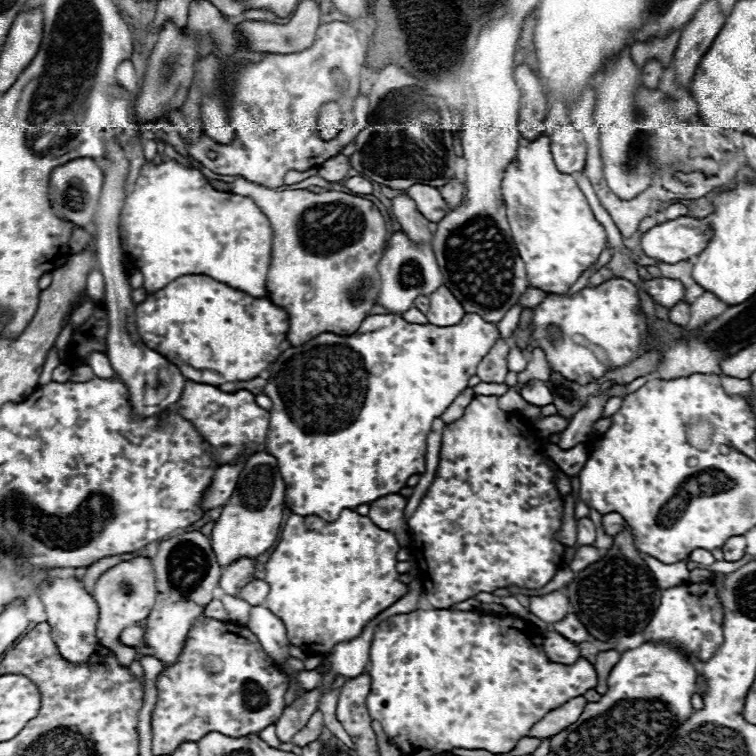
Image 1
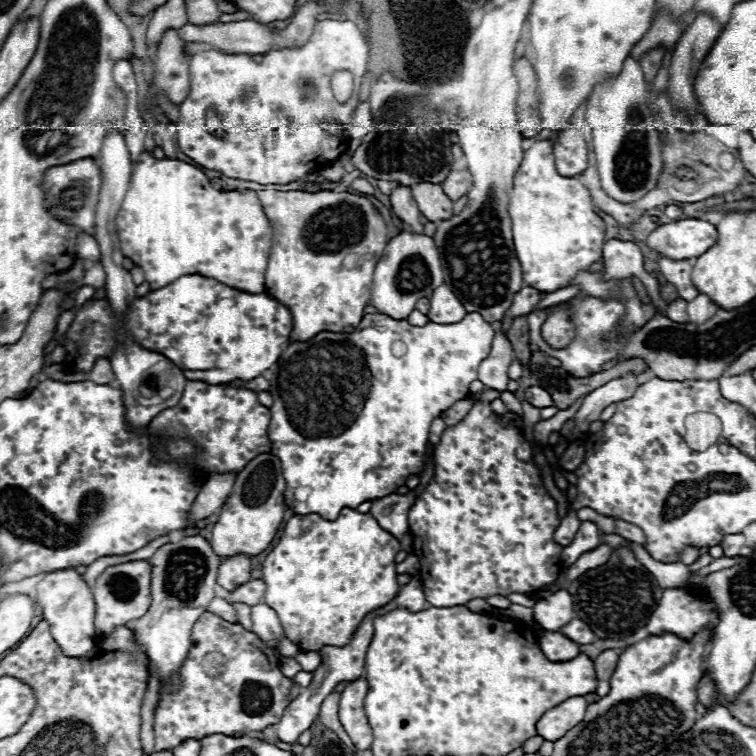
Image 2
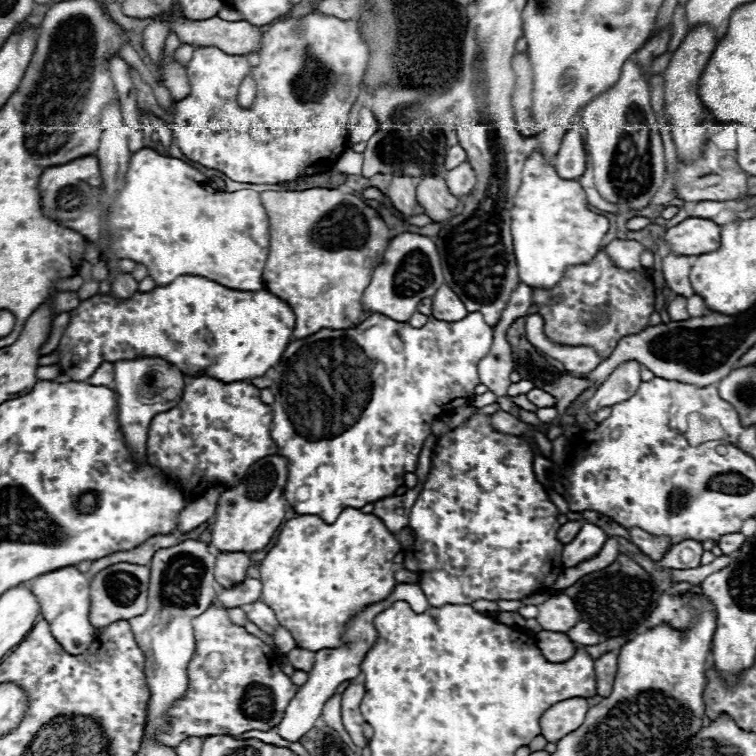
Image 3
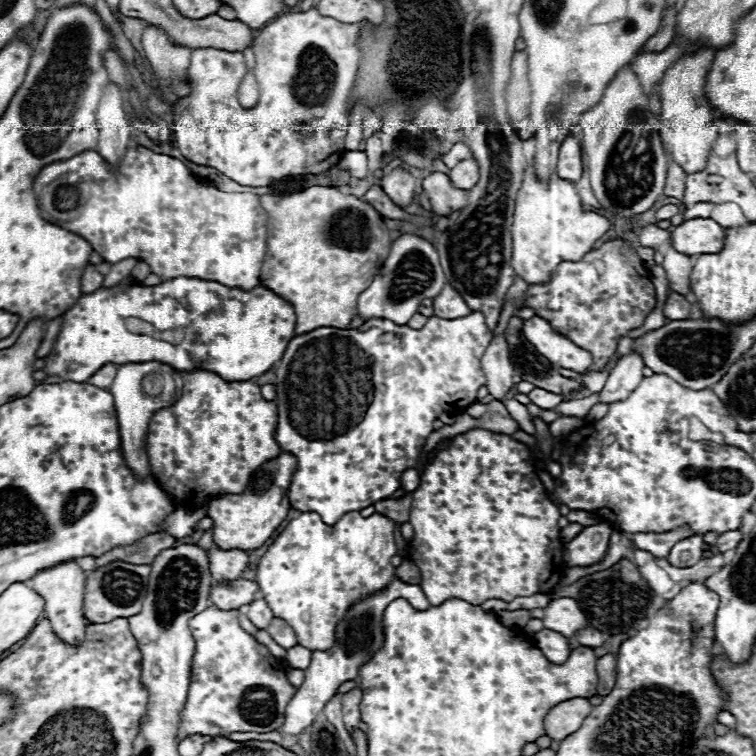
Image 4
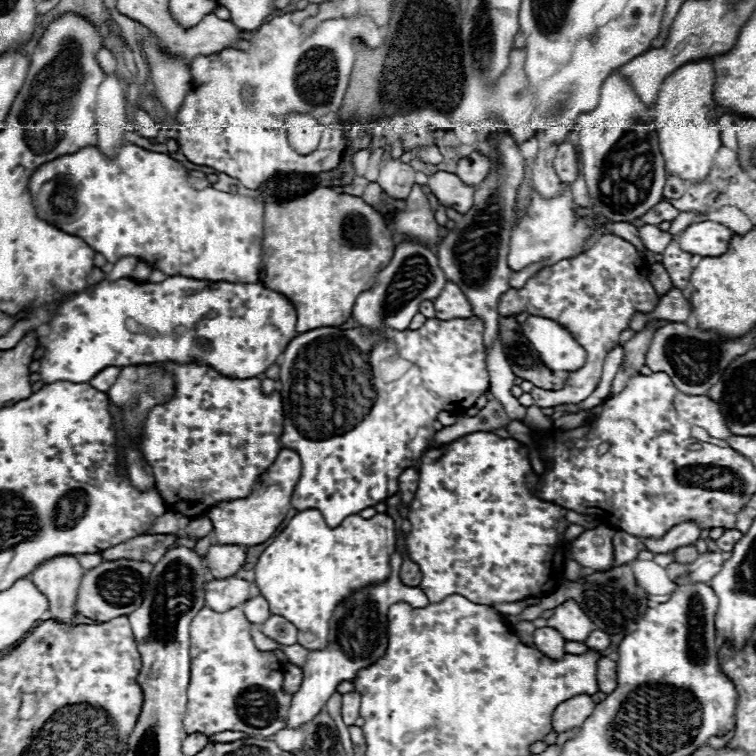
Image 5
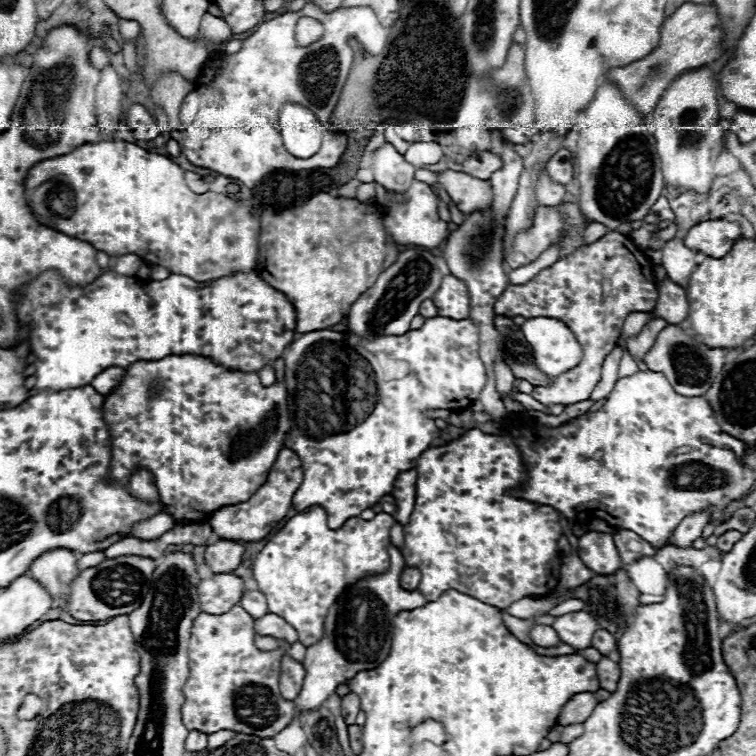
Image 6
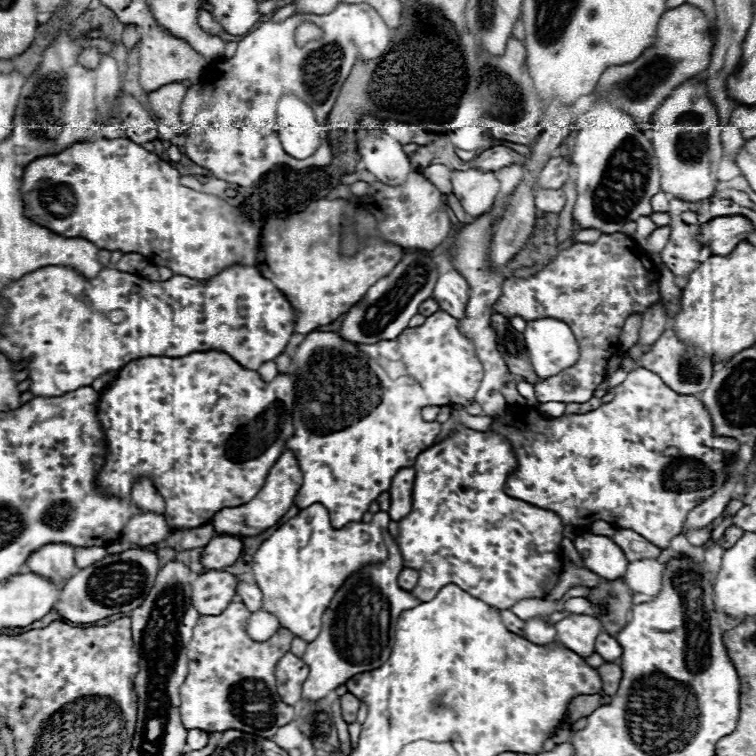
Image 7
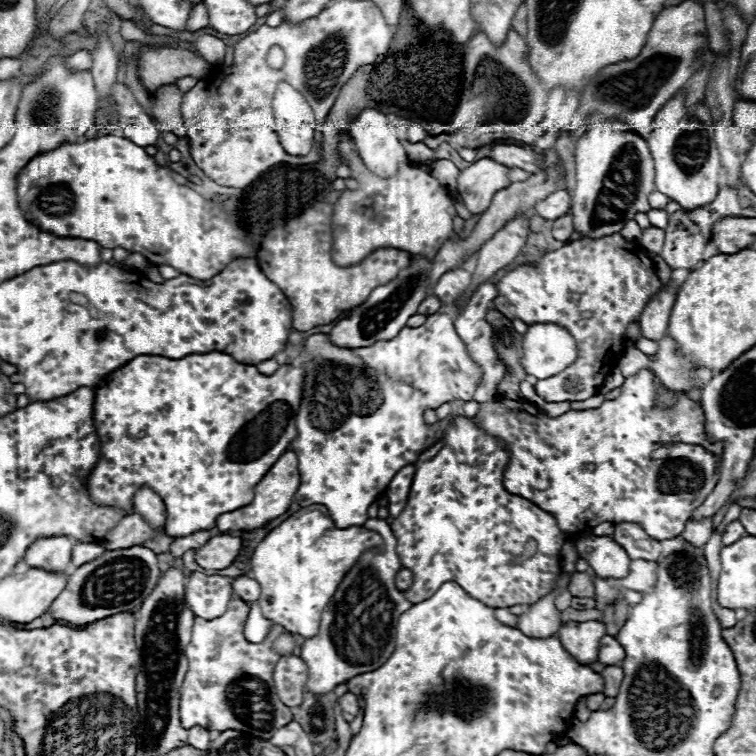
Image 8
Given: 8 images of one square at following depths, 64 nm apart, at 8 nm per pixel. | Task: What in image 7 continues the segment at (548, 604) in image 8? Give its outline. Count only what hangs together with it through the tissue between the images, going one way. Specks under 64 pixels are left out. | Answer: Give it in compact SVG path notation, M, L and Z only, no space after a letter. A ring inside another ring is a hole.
M566 560L564 562L564 570L560 574L560 582L556 584L556 588L546 598L548 600L558 600L572 586L596 586L598 582L600 582L600 576L598 574L590 572L588 568L580 568L572 560ZM546 618L526 620L524 634L526 634L526 640L530 640L534 644L550 644L556 640L556 628L554 628L554 624L546 622Z

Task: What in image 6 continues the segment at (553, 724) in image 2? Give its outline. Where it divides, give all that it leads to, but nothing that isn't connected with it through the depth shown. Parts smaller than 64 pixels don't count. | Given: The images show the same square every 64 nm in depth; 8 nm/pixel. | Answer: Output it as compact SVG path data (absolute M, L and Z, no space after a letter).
M582 692L572 696L560 710L558 714L558 726L568 726L568 724L580 724L584 722L592 710L596 708L596 698L590 692Z

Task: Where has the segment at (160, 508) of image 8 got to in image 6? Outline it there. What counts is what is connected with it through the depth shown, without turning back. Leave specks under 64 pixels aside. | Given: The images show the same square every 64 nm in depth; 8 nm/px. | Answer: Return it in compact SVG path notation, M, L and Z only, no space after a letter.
M138 468L136 472L132 472L128 490L140 500L150 500L150 502L158 500L158 490L156 490L156 484L154 484L154 478L144 468Z

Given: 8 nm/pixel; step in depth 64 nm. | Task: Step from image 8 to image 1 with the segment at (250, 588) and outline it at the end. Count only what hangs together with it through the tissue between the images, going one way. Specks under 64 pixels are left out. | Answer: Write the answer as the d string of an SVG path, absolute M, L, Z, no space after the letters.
M252 606L246 628L250 628L258 636L264 652L268 652L268 656L272 656L272 660L280 668L280 672L284 672L286 660L290 658L290 652L288 652L290 642L288 642L282 620L278 620L264 606Z

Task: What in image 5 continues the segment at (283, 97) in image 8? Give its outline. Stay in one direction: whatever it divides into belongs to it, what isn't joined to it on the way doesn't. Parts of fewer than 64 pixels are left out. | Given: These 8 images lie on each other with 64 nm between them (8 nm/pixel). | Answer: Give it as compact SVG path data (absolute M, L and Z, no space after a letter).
M290 114L286 118L286 134L294 150L300 154L312 152L320 142L320 126L308 114Z

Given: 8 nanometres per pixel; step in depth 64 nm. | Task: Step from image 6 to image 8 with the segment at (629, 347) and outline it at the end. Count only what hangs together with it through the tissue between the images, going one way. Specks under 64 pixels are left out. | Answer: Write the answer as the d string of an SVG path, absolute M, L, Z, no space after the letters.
M670 282L668 286L664 286L660 290L660 294L656 294L644 308L642 316L640 316L640 328L642 328L642 336L650 338L650 340L660 340L666 334L668 328L668 316L672 312L672 304L676 300L676 286L674 282Z

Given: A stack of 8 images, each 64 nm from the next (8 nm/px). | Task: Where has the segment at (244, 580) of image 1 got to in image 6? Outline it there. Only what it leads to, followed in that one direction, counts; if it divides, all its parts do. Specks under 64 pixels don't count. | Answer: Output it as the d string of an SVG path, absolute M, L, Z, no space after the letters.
M218 540L206 548L206 564L214 574L230 574L242 562L244 546L234 540Z

